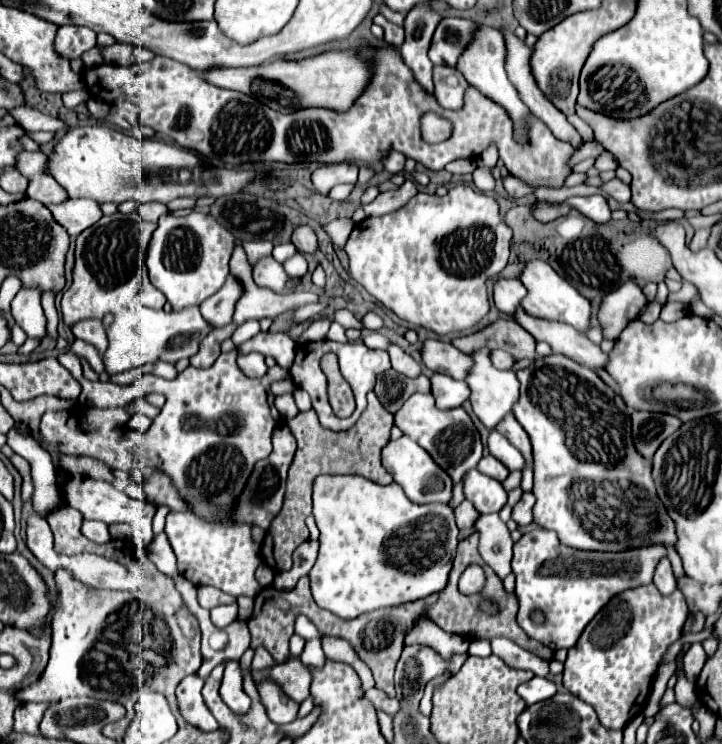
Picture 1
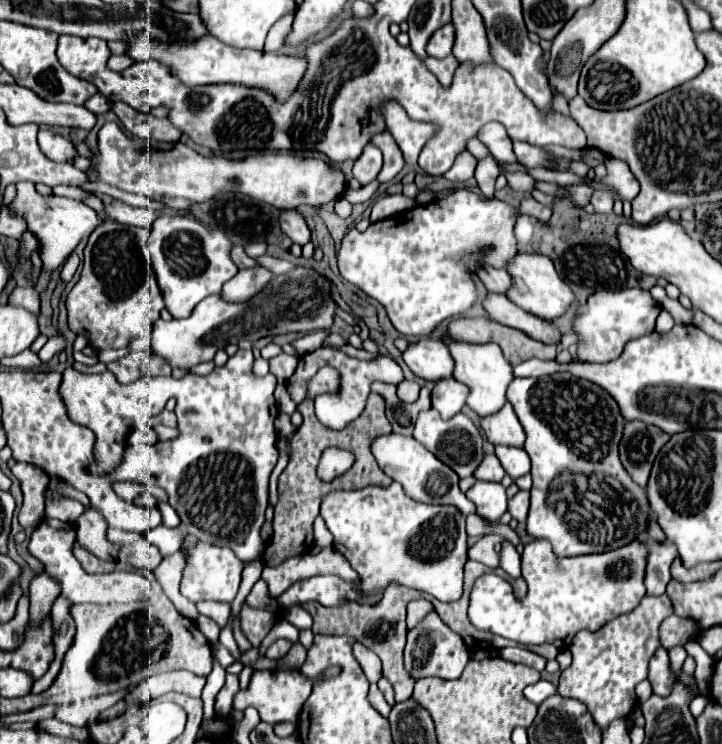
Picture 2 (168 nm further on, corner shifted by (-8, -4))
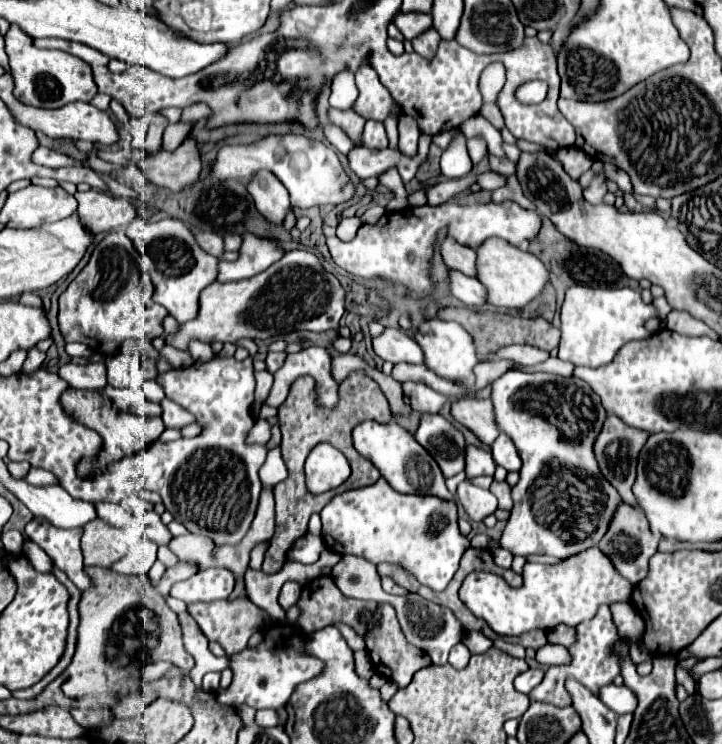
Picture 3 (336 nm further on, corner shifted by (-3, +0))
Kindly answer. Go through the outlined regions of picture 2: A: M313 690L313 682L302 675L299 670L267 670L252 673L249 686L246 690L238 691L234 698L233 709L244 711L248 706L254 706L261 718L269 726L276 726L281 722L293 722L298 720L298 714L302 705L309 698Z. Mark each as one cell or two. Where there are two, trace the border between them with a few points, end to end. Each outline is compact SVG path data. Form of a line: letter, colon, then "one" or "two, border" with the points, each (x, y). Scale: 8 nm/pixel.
A: one

